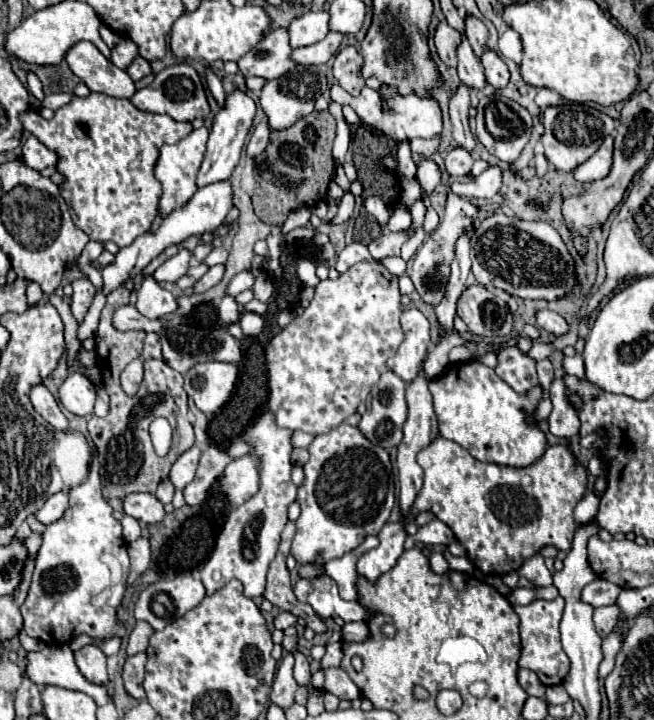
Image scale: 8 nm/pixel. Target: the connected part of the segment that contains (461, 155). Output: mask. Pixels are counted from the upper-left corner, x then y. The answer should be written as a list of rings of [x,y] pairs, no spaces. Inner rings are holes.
[[[453,148],[447,152],[447,158],[445,158],[445,172],[449,176],[463,176],[463,174],[469,174],[471,172],[471,166],[473,166],[473,158],[467,150],[461,150],[461,148]]]

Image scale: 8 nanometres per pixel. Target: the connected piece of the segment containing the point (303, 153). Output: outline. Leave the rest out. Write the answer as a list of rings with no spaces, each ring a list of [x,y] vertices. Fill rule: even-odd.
[[[329,110],[313,112],[309,118],[301,118],[289,130],[271,132],[271,140],[263,154],[255,158],[257,184],[251,196],[255,214],[269,226],[281,226],[289,212],[299,206],[313,206],[327,194],[327,186],[335,174],[335,162],[331,156],[337,122]]]

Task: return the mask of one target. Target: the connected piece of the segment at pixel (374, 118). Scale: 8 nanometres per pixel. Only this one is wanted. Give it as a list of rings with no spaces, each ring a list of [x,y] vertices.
[[[333,84],[331,86],[331,100],[339,102],[339,104],[349,104],[353,106],[353,110],[359,114],[359,118],[373,126],[375,130],[383,132],[385,136],[401,142],[401,140],[413,140],[413,138],[431,138],[435,134],[441,132],[443,124],[441,124],[441,110],[439,110],[439,104],[435,98],[417,98],[415,94],[411,96],[399,96],[395,90],[389,90],[389,86],[383,86],[383,92],[387,96],[387,102],[389,102],[389,110],[383,110],[381,106],[381,100],[379,100],[379,94],[371,88],[365,88],[361,92],[359,98],[351,96],[349,92],[345,92],[341,86]]]

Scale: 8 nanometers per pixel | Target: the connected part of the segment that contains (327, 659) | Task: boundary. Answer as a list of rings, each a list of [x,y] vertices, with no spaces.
[[[331,642],[331,644],[327,644],[327,652],[325,652],[323,660],[321,660],[321,668],[327,670],[327,668],[333,668],[333,666],[339,666],[341,658],[343,658],[341,642]]]

